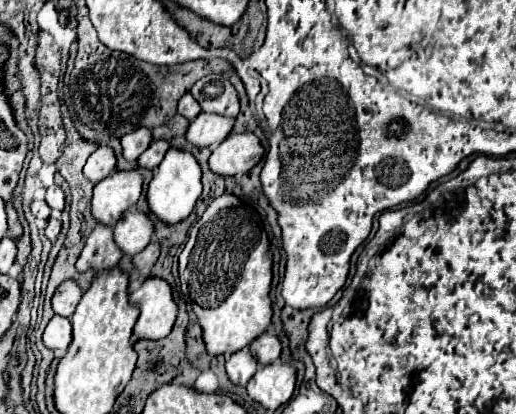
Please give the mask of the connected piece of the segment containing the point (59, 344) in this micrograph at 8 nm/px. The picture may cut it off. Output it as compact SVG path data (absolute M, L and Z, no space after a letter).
M53 316L43 332L45 346L53 350L67 350L67 346L71 344L71 338L73 338L71 320L63 316Z

